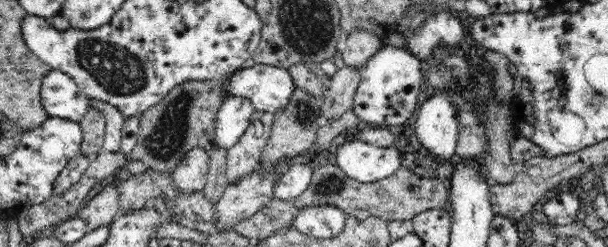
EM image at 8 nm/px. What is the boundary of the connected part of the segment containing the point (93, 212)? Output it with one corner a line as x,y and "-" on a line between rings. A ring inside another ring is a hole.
116,183
106,185
98,195
80,208
80,217
92,230
111,225
119,209
119,196

